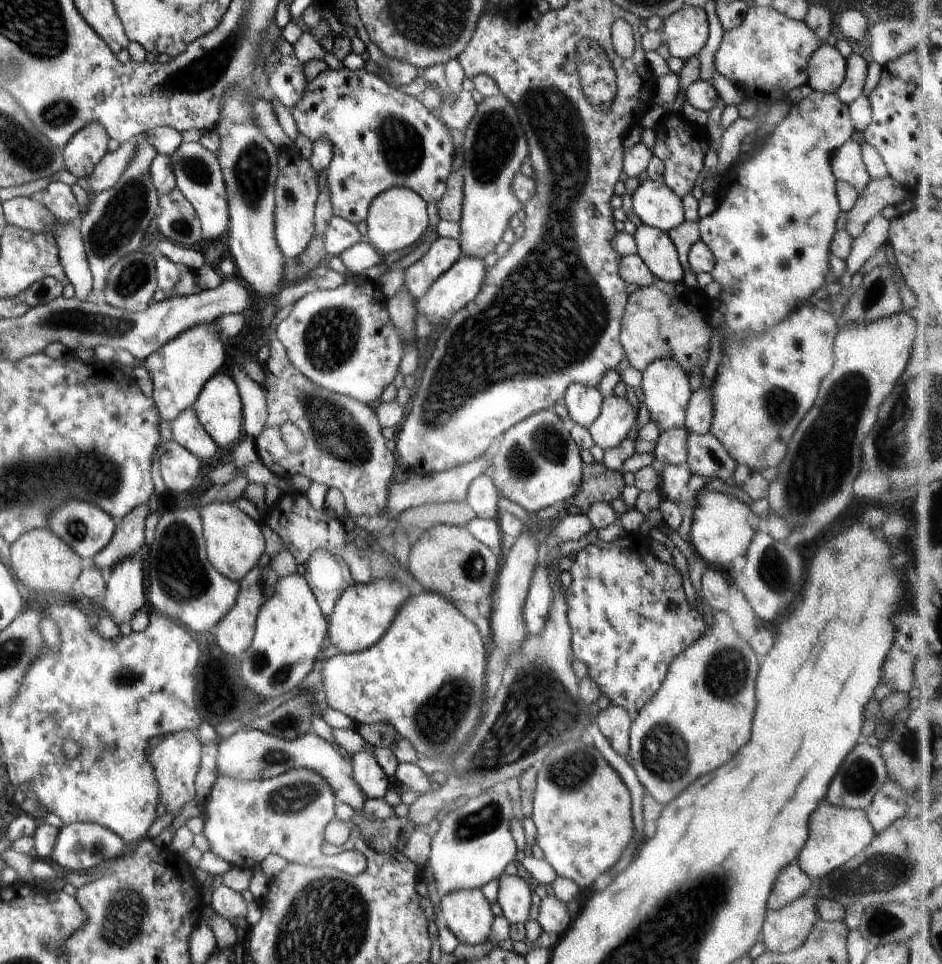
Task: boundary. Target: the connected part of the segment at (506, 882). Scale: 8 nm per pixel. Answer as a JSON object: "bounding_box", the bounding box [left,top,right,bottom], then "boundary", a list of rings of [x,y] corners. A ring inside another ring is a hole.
{"bounding_box":[497,873,532,924],"boundary":[[[502,873],[498,879],[497,902],[502,908],[503,915],[509,923],[525,924],[532,906],[532,891],[529,884],[519,875]]]}

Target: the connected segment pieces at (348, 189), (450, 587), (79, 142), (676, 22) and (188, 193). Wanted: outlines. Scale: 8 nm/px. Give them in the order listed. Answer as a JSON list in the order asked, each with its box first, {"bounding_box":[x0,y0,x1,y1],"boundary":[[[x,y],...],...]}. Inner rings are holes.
[{"bounding_box":[290,66,454,225],"boundary":[[[342,66],[338,69],[328,69],[327,71],[321,72],[312,82],[307,82],[300,102],[297,102],[296,106],[293,106],[290,110],[294,120],[297,122],[297,129],[300,135],[308,137],[312,142],[316,142],[322,138],[328,139],[328,142],[332,145],[333,155],[329,167],[326,169],[326,178],[333,216],[342,217],[355,225],[358,222],[364,222],[369,213],[370,203],[381,192],[390,190],[392,187],[408,187],[410,190],[416,192],[416,194],[419,194],[427,204],[429,202],[437,203],[444,196],[444,191],[447,187],[447,178],[454,170],[453,140],[444,122],[440,118],[435,117],[417,97],[407,95],[396,88],[392,88],[382,78],[368,73],[363,68],[354,71],[353,69]]]},{"bounding_box":[409,525,500,604],"boundary":[[[438,525],[425,529],[409,552],[409,572],[422,584],[426,591],[445,595],[453,602],[464,604],[480,604],[488,596],[492,596],[496,578],[500,571],[500,559],[484,543],[476,540],[466,527],[454,525]]]},{"bounding_box":[62,122,110,178],"boundary":[[[97,122],[79,130],[62,149],[65,168],[79,178],[88,178],[97,162],[108,152],[110,137]]]},{"bounding_box":[660,6,708,60],"boundary":[[[685,6],[664,19],[660,32],[671,56],[688,60],[697,56],[708,40],[708,17],[700,7]]]},{"bounding_box":[169,141,229,243],"boundary":[[[192,141],[182,142],[178,150],[169,157],[177,189],[193,206],[193,209],[198,215],[203,241],[210,243],[226,236],[229,221],[227,190],[217,155],[210,152],[205,146],[202,146],[202,144]]]}]

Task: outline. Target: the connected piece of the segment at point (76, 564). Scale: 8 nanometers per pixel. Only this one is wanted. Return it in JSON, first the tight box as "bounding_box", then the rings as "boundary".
{"bounding_box":[10,528,86,594],"boundary":[[[48,528],[32,529],[21,534],[16,542],[10,545],[12,571],[16,578],[28,588],[36,592],[56,592],[68,594],[72,592],[72,584],[78,580],[86,561],[81,559],[70,546]]]}

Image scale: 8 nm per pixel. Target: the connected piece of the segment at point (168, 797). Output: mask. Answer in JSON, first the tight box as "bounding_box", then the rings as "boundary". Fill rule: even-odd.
{"bounding_box":[148,731,202,814],"boundary":[[[178,731],[166,734],[160,744],[150,747],[148,760],[152,763],[153,773],[159,784],[159,802],[166,806],[167,812],[178,814],[180,808],[196,796],[194,778],[199,770],[202,746],[198,732]]]}

